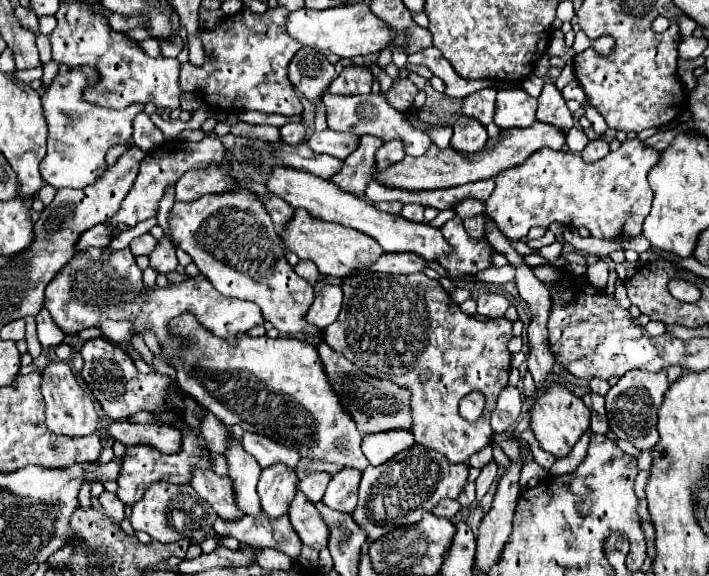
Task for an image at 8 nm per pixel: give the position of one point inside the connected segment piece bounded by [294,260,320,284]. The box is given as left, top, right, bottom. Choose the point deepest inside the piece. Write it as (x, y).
(305, 268)

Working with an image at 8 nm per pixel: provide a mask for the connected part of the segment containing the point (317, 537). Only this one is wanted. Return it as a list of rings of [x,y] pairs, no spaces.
[[[300,488],[296,490],[296,496],[292,500],[288,516],[290,516],[290,522],[296,528],[296,532],[298,532],[304,546],[314,548],[318,552],[322,548],[326,548],[326,544],[328,544],[328,526],[320,518],[320,512],[316,510],[316,506],[304,496],[304,492],[300,492]]]

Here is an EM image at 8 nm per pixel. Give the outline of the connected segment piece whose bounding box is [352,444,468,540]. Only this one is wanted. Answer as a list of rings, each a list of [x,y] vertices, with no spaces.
[[[416,444],[396,454],[388,462],[368,466],[362,472],[358,506],[352,512],[352,518],[366,532],[368,540],[378,540],[394,528],[420,522],[422,514],[432,512],[440,500],[458,498],[466,484],[466,476],[468,470],[464,464],[450,464],[442,454]]]

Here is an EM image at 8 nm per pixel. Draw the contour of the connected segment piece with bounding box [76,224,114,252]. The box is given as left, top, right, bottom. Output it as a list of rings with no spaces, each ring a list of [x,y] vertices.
[[[100,224],[100,226],[94,226],[92,230],[84,232],[82,238],[80,238],[80,246],[76,246],[76,250],[86,250],[90,246],[98,246],[98,248],[106,248],[114,238],[114,232],[108,224]]]

